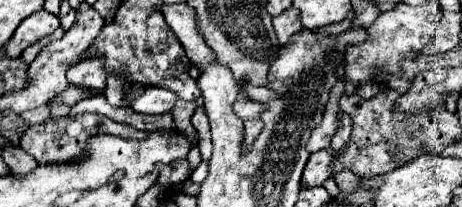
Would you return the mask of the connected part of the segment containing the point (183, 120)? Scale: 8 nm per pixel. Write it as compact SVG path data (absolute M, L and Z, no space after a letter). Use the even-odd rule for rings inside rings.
M177 100L175 107L170 111L176 125L176 129L191 140L196 140L196 129L191 123L191 117L196 110L195 101Z

